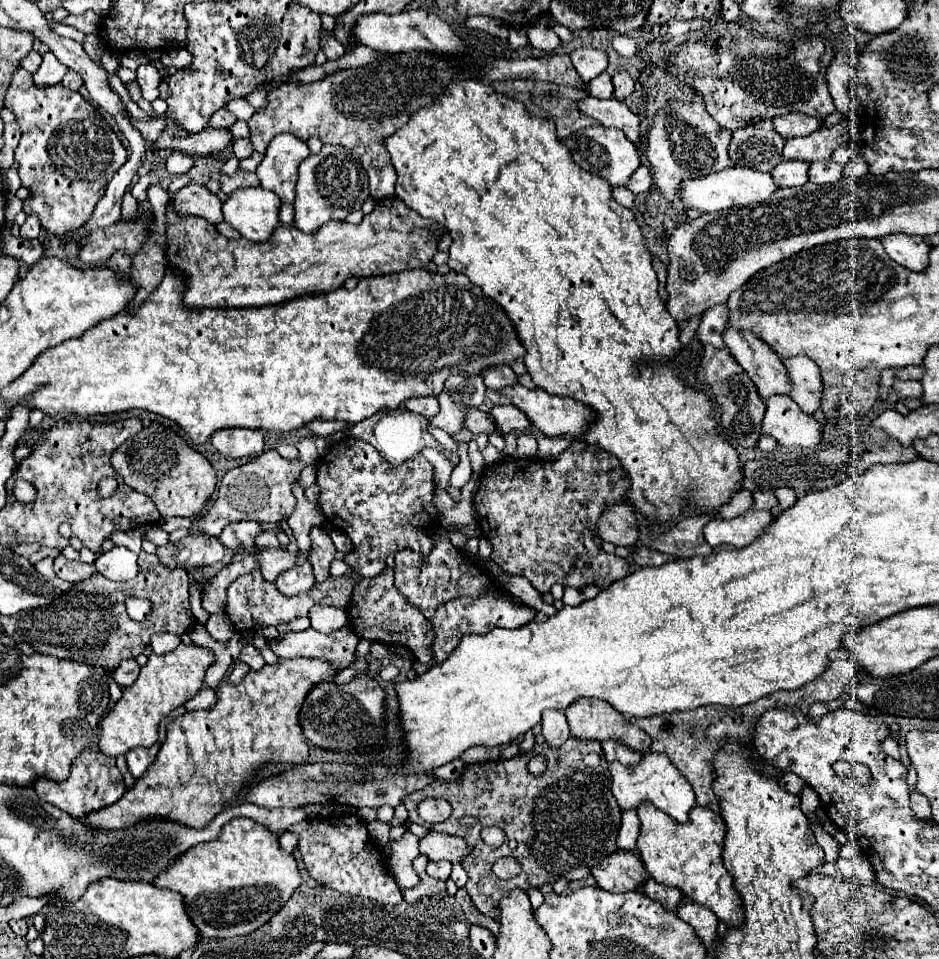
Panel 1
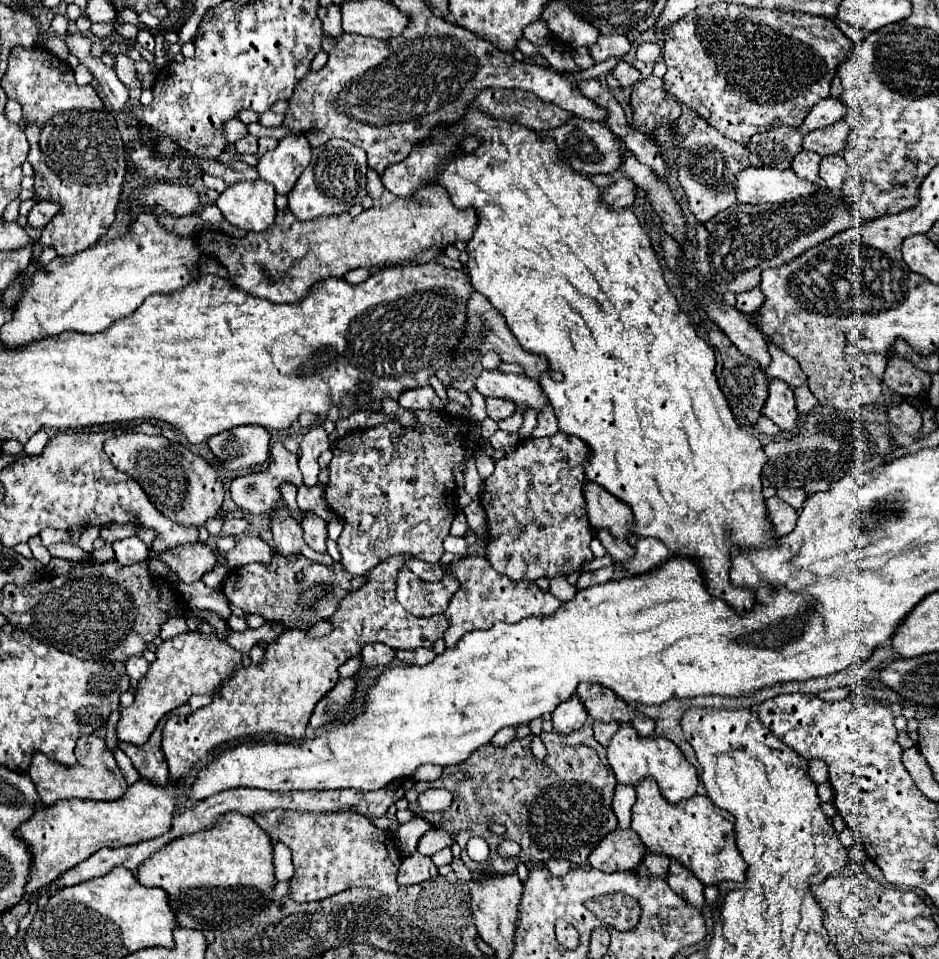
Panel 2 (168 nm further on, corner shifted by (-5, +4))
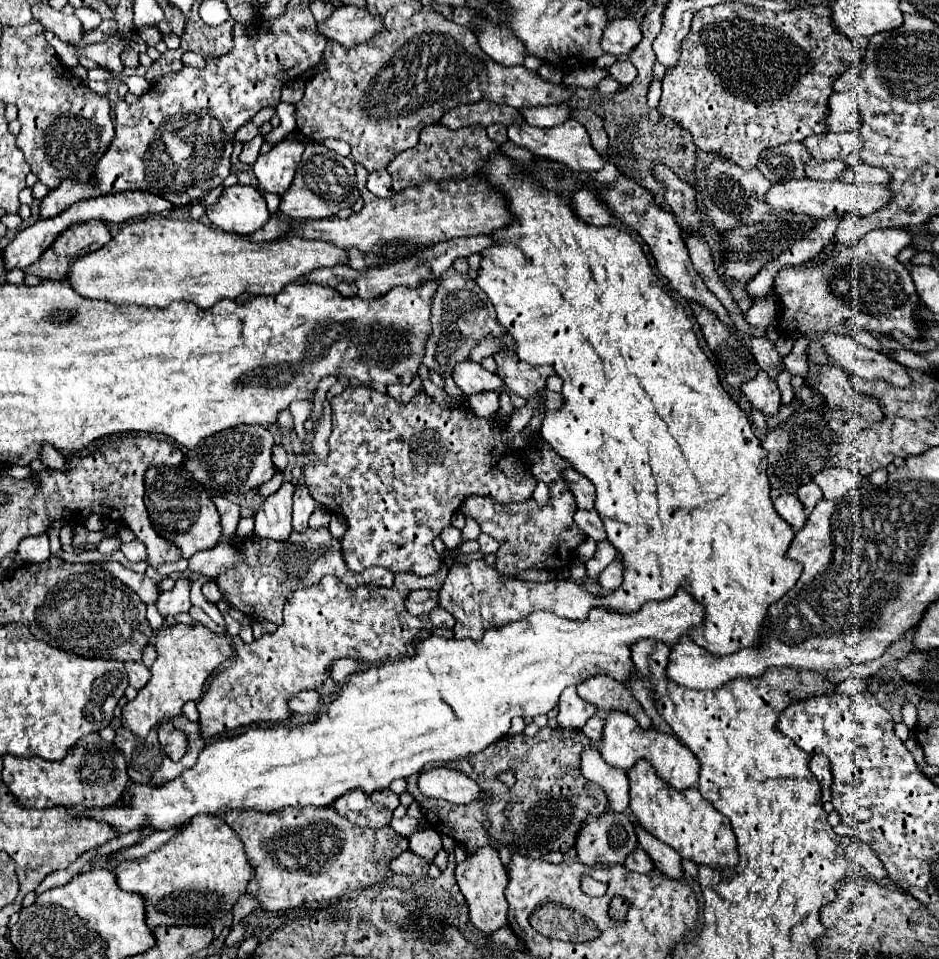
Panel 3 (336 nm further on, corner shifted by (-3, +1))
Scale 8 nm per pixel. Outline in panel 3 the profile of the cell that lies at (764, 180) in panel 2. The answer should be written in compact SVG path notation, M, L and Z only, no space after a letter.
M791 179L791 181L781 181L773 183L767 191L765 203L771 205L773 209L785 209L793 213L807 213L815 219L825 219L829 215L847 215L847 213L857 213L857 215L869 215L875 209L879 209L883 203L891 199L891 191L885 185L857 185L857 183L843 183L843 181L811 181L811 179Z

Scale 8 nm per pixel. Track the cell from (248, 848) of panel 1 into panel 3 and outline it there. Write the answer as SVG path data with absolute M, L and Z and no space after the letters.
M197 815L193 817L185 829L169 839L165 845L161 845L157 851L145 855L143 859L135 861L123 861L117 869L117 885L123 891L141 893L147 901L147 925L159 927L159 925L207 925L215 927L233 913L233 907L237 905L239 897L247 893L247 885L251 883L251 877L255 877L255 871L251 869L251 863L247 861L247 853L243 849L243 841L239 841L239 835L221 819L211 815Z

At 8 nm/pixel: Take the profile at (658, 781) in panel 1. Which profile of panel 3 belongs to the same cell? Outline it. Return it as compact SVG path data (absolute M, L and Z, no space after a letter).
M615 711L607 717L599 751L601 751L601 757L605 759L605 763L611 767L629 771L639 759L645 759L655 767L657 777L663 779L669 787L673 787L677 791L683 791L687 787L697 787L699 763L697 763L695 755L679 739L675 739L667 733L659 733L655 729L647 729L647 731L641 729L639 723L633 717L629 717L627 713Z

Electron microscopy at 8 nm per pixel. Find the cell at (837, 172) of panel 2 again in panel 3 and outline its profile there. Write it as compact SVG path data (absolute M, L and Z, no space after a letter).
M865 163L843 169L843 177L839 177L839 181L847 183L887 183L889 179L891 179L889 173L877 167L869 167Z

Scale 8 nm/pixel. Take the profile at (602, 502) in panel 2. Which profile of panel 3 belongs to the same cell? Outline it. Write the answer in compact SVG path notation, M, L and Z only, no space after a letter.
M567 469L563 473L563 477L569 481L569 489L575 495L577 507L585 509L585 511L591 511L593 505L595 505L593 503L595 501L595 487L593 487L593 483L587 477L583 477L579 471L575 471L575 469Z

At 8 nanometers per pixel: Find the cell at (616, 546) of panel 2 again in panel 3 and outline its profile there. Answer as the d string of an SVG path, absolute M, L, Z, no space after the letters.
M593 509L593 511L577 511L575 513L575 523L577 527L587 535L591 537L593 541L605 541L607 535L605 535L605 529L603 529L603 523L601 523L601 517L599 513Z

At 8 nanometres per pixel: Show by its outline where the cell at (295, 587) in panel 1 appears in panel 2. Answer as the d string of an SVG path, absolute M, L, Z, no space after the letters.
M279 506L271 514L271 532L277 542L277 552L285 558L293 558L299 554L303 542L303 528L301 524L291 516L287 506Z

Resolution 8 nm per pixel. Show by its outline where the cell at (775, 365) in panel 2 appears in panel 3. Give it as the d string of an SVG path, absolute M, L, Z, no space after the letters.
M751 337L751 351L759 367L769 373L771 379L777 379L783 371L783 357L779 355L775 343L771 343L767 337Z

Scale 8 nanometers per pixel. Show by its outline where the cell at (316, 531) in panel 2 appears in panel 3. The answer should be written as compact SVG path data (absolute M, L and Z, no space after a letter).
M299 483L295 495L293 495L293 529L303 533L309 527L309 517L315 509L315 499L309 495L307 487Z

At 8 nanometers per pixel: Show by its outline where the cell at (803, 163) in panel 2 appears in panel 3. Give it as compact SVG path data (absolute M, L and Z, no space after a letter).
M811 159L805 165L805 177L807 179L815 179L815 181L835 181L839 177L839 173L843 171L843 163L841 161L815 161Z

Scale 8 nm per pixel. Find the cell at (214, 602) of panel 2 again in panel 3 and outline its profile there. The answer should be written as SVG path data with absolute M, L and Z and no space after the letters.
M215 581L203 585L203 595L205 595L205 599L209 603L219 603L219 599L221 599L221 591L219 591L219 587L217 587Z

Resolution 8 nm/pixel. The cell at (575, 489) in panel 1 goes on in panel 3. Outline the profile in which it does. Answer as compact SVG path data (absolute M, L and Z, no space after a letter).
M543 443L541 447L541 463L533 465L533 475L547 483L549 487L549 503L545 507L539 507L533 497L521 503L497 503L491 497L471 495L463 501L461 513L471 515L483 533L491 535L497 543L501 543L501 551L495 553L495 571L499 575L515 579L527 569L547 569L547 571L559 571L563 567L569 567L571 559L569 555L575 553L579 543L585 541L583 531L575 525L573 515L577 511L573 493L569 491L567 481L563 479L565 467L571 467L567 461L563 461L559 455L555 455L555 449L551 445Z

